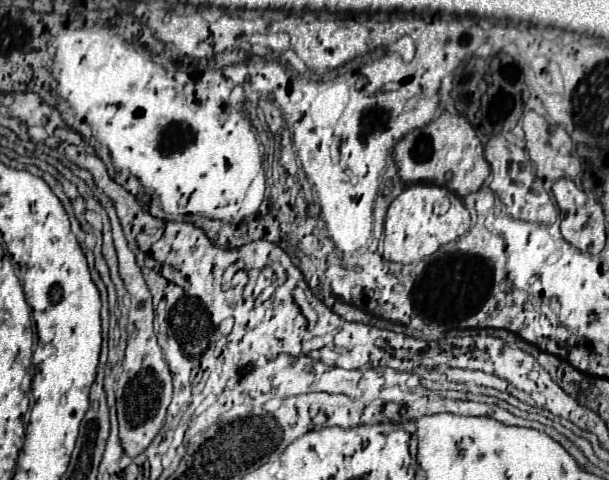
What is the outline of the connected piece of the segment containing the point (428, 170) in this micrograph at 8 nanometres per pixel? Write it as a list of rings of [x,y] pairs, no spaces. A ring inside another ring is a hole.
[[[448,111],[436,117],[430,125],[416,129],[398,141],[394,159],[404,183],[434,183],[448,187],[458,197],[476,193],[490,175],[488,161],[484,159],[484,143],[478,139],[474,127],[466,117],[450,115]]]

